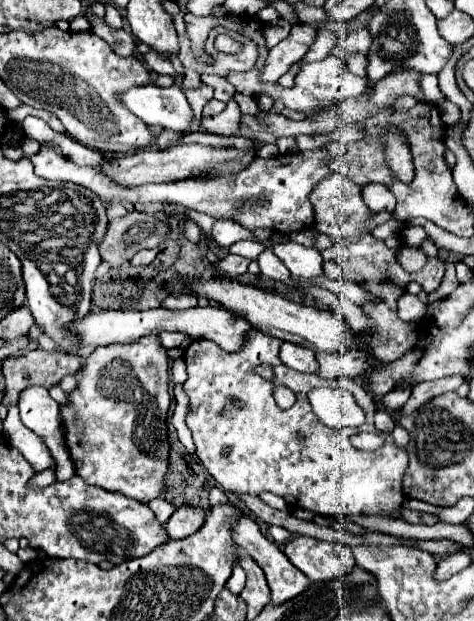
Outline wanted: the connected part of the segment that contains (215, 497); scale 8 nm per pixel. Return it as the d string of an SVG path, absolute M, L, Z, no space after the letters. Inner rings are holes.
M213 486L213 488L209 490L209 510L215 508L215 506L221 506L221 504L231 504L231 502L229 502L227 494L225 494L221 488Z

